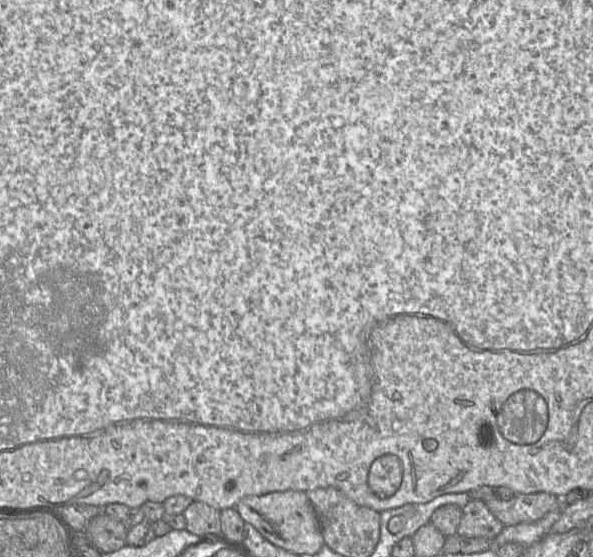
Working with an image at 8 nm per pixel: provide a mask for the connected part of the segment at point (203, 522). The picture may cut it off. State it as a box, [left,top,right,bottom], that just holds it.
[182,501,221,538]

